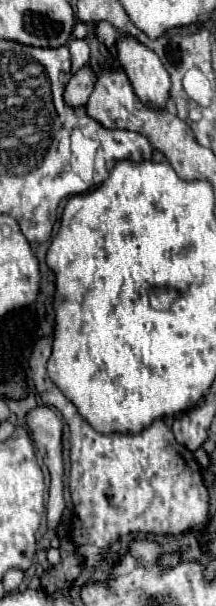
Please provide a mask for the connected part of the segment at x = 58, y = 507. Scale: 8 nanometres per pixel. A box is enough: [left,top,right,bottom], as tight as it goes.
[26,407,65,528]

